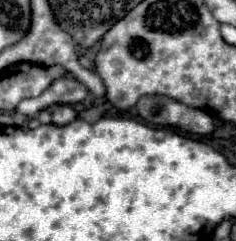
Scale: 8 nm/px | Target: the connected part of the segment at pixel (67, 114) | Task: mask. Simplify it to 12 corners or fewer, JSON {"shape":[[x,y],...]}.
{"shape":[[71,106],[51,110],[53,124],[65,126],[77,118]]}

